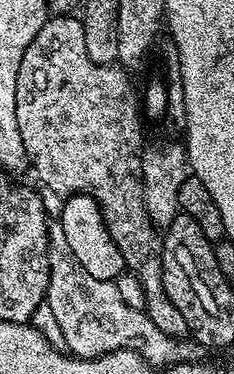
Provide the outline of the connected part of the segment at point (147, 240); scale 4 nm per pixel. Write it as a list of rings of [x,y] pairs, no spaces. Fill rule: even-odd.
[[[55,16],[49,18],[44,22],[44,25],[41,26],[40,32],[37,34],[35,38],[32,40],[32,44],[25,50],[24,57],[21,60],[21,66],[17,73],[17,125],[20,126],[21,132],[21,142],[25,146],[25,154],[28,155],[30,160],[30,171],[33,173],[36,172],[39,175],[39,180],[44,184],[45,187],[48,188],[51,192],[56,192],[59,195],[59,198],[66,198],[69,196],[92,196],[93,199],[97,202],[97,206],[103,212],[103,221],[105,222],[105,226],[109,230],[109,234],[113,238],[113,242],[117,242],[117,250],[121,250],[121,254],[123,255],[123,262],[126,268],[126,271],[132,272],[141,282],[142,288],[145,290],[145,306],[143,307],[143,311],[147,313],[147,317],[153,322],[153,326],[157,326],[157,330],[161,330],[161,334],[169,334],[170,336],[174,336],[176,338],[183,338],[188,335],[187,331],[187,323],[185,322],[185,317],[181,315],[181,310],[177,310],[177,306],[173,306],[173,302],[169,302],[169,294],[165,294],[165,282],[163,281],[163,242],[160,236],[160,233],[157,231],[154,224],[151,223],[151,219],[149,218],[149,214],[147,213],[147,207],[145,206],[145,198],[143,197],[143,149],[145,147],[145,139],[143,140],[143,124],[145,125],[145,116],[141,111],[141,96],[137,91],[135,92],[135,88],[131,85],[131,80],[126,71],[122,67],[116,66],[115,64],[107,64],[107,65],[95,65],[93,61],[90,60],[89,54],[86,53],[85,50],[85,30],[83,28],[82,19],[75,18],[75,20],[65,20],[69,18],[62,18],[59,16]]]

